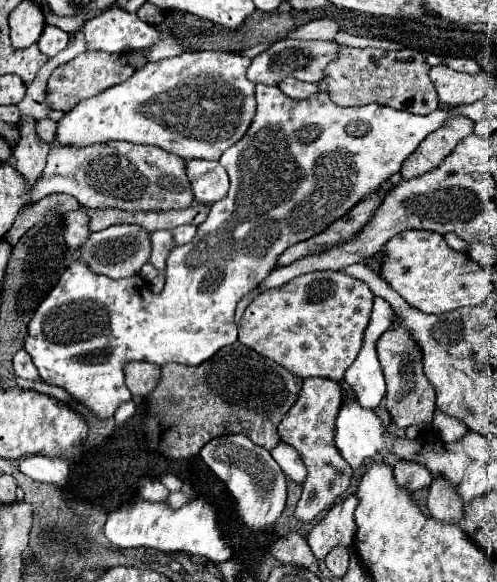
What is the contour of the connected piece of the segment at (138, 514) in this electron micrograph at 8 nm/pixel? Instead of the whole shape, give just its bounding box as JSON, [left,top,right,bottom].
[105,478,231,562]

